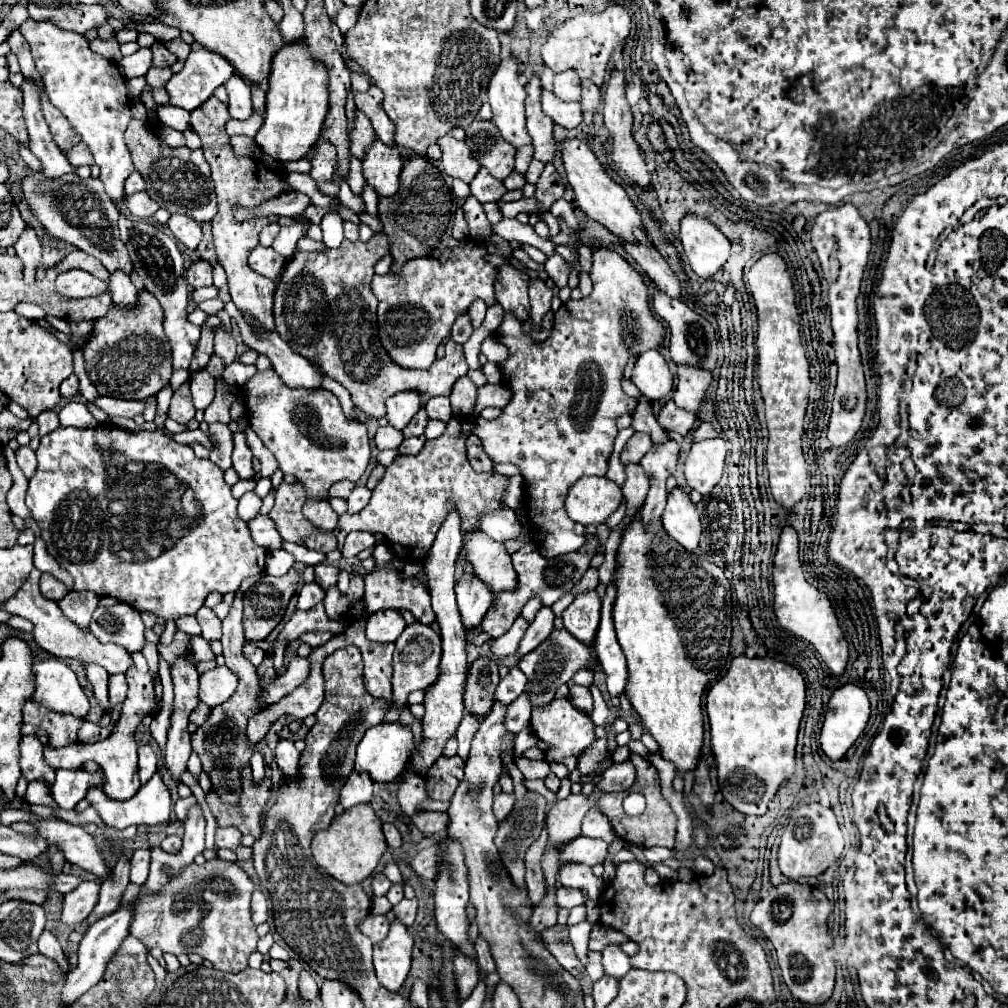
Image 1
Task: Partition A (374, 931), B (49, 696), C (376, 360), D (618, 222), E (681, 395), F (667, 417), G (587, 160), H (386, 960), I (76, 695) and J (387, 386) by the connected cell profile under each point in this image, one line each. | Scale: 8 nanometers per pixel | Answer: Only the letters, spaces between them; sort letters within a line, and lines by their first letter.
A
B I
C J
D G
E
F
H

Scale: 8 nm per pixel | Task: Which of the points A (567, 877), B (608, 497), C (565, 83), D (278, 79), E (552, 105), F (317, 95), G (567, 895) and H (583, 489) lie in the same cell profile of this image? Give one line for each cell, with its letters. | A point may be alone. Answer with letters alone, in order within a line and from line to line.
A
B H
C
D F
E
G

